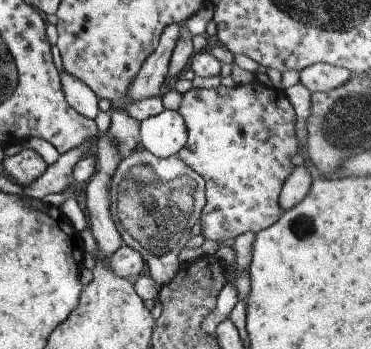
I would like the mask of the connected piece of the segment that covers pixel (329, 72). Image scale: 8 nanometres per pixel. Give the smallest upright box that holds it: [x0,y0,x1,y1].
[298,63,352,94]

